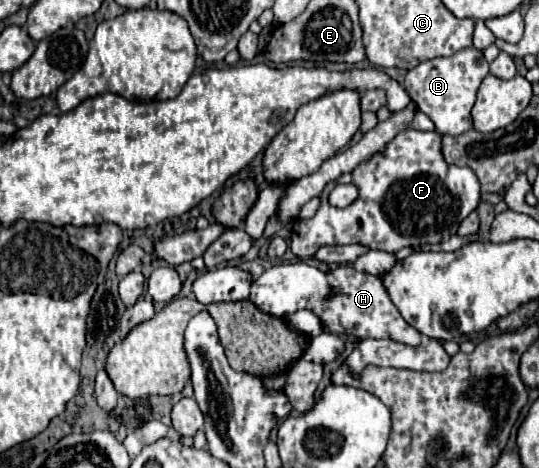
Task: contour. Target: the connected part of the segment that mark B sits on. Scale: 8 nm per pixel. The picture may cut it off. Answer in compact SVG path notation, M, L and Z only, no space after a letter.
M471 46L449 58L421 62L417 68L407 72L405 90L409 92L411 100L417 102L417 108L433 120L435 130L441 136L459 136L471 128L471 108L475 104L475 94L487 74L489 64L483 58L483 52Z

